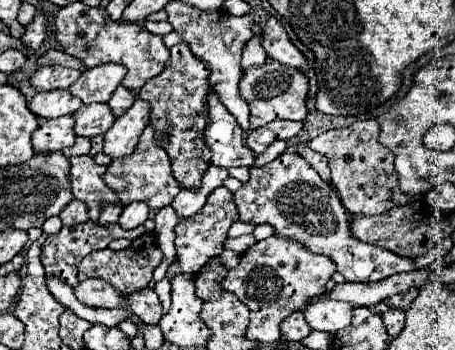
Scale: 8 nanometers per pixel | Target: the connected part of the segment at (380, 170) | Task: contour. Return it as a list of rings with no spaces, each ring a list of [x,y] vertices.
[[[359,120],[347,128],[323,132],[307,142],[307,146],[323,154],[331,162],[331,182],[351,214],[383,214],[397,204],[407,204],[419,196],[407,196],[399,190],[397,172],[393,168],[393,154],[379,144],[379,124],[375,120]]]

